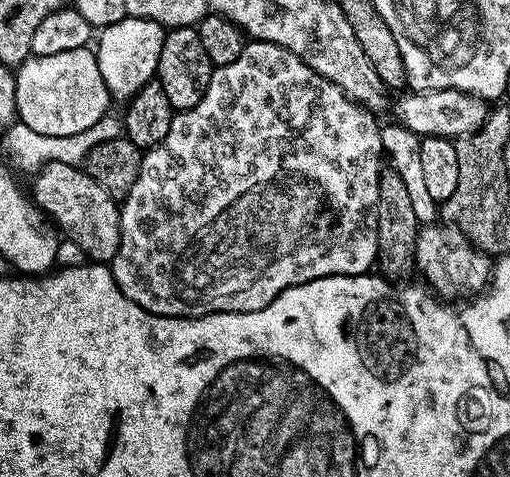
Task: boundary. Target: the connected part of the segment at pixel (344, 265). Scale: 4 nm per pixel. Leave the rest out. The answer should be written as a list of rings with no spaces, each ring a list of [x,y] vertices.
[[[250,40],[245,50],[236,58],[236,62],[228,62],[223,68],[215,67],[212,78],[208,82],[208,90],[204,98],[191,108],[175,111],[172,118],[172,126],[168,126],[168,134],[164,134],[164,142],[160,142],[155,148],[145,149],[140,166],[140,174],[136,178],[136,186],[120,204],[120,250],[112,261],[112,271],[120,290],[136,306],[148,310],[157,316],[210,316],[214,312],[255,312],[261,308],[267,308],[281,292],[289,288],[295,288],[301,284],[312,282],[316,278],[325,276],[360,276],[369,273],[375,267],[378,258],[376,246],[376,210],[378,209],[378,176],[384,167],[384,153],[382,151],[382,128],[374,121],[375,113],[351,100],[345,92],[341,92],[328,78],[324,78],[308,67],[296,54],[292,54],[287,48],[281,48],[279,44],[269,44],[263,40]]]

